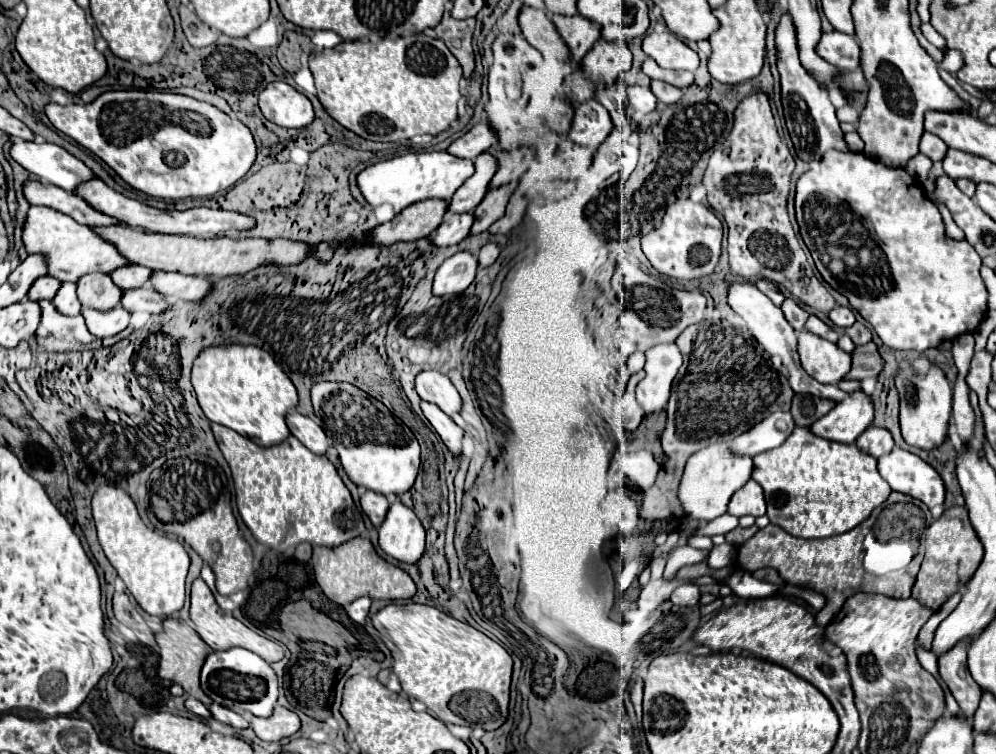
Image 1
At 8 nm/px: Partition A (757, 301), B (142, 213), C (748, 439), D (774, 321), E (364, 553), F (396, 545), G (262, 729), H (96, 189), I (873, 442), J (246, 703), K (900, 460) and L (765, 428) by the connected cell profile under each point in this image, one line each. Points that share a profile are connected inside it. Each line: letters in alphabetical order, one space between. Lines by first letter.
A D
B H
C L
E
F
G
I
J
K

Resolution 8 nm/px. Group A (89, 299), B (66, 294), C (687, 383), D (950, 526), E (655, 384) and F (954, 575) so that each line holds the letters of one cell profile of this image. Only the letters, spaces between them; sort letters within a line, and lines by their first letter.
A
B
C
D F
E

